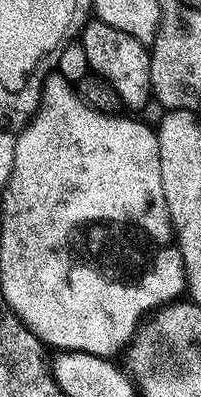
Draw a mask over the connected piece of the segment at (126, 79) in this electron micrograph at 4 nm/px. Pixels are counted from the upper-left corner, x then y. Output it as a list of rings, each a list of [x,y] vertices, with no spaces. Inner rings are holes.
[[[88,19],[81,33],[87,67],[100,80],[117,90],[117,98],[124,109],[140,110],[153,96],[151,91],[151,53],[148,45],[125,34],[125,30],[113,30],[105,22]]]

